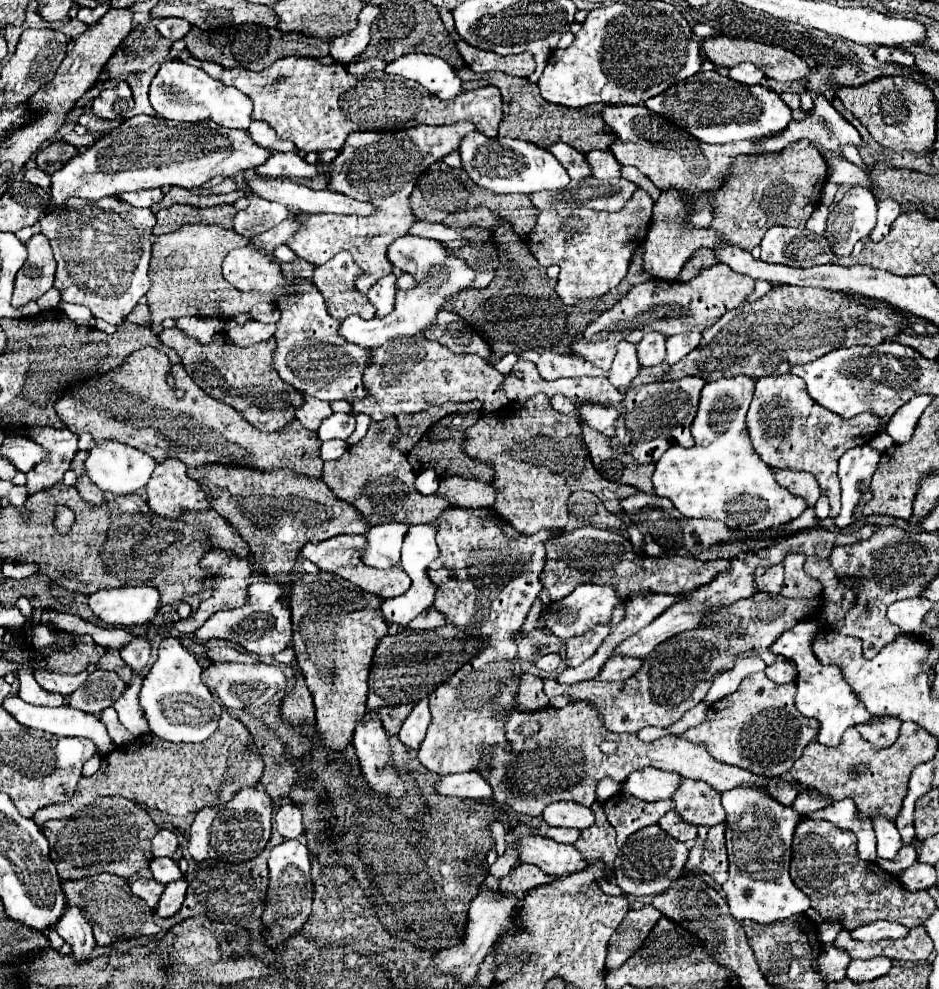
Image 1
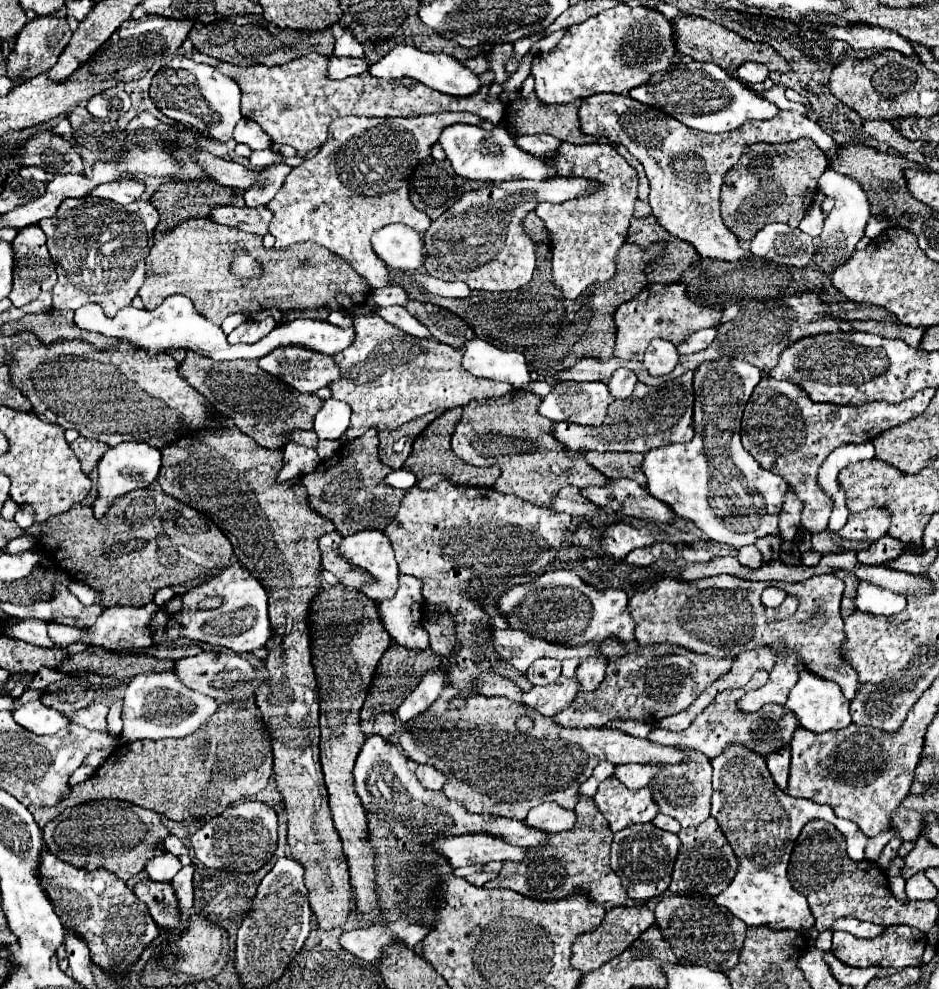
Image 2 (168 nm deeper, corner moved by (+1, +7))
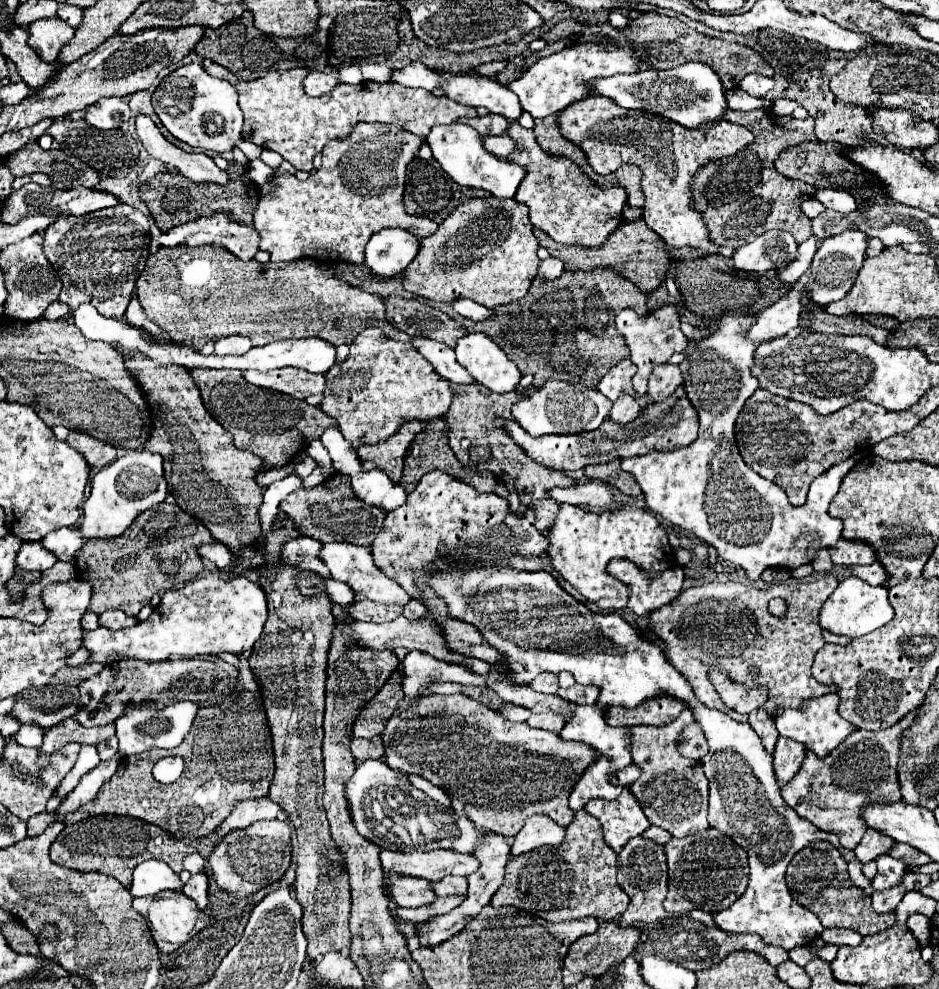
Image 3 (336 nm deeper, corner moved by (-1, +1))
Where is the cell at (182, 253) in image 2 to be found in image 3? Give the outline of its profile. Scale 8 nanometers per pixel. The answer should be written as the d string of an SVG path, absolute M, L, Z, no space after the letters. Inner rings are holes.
M159 247L157 253L149 255L147 265L137 279L137 297L147 317L157 323L159 329L171 333L171 339L193 341L197 347L203 347L207 339L221 339L227 335L245 335L253 345L267 345L277 339L293 337L321 337L333 345L341 345L351 343L355 335L369 325L383 329L397 341L409 341L407 333L387 321L381 295L349 285L335 275L333 267L313 259L283 263L271 271L271 267L265 269L265 265L255 259L235 259L235 255L223 251L223 247Z

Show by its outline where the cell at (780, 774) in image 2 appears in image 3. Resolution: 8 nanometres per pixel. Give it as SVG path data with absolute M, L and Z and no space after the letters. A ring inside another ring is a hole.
M779 737L775 751L773 751L773 765L775 765L775 775L779 785L789 783L789 779L799 771L801 761L805 757L805 747L793 739Z

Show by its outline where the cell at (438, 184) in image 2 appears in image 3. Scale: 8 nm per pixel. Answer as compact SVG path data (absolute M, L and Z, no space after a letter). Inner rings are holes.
M415 157L413 163L409 163L407 169L407 183L405 183L405 211L409 215L421 215L429 217L435 223L443 223L449 213L459 207L461 203L473 199L473 197L487 197L487 191L481 189L469 189L469 187L459 187L441 167L437 161L425 161L421 157Z

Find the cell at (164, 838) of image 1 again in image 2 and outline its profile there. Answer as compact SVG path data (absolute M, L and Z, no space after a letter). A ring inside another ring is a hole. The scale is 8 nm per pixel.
M169 835L167 839L165 839L165 849L169 851L169 853L173 853L173 855L177 855L177 857L183 857L183 855L189 855L189 849L183 845L183 841L181 839L177 839L175 835Z

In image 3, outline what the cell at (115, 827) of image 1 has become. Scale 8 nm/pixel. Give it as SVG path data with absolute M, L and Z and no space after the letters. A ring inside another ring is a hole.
M99 815L99 817L87 817L73 825L73 829L67 831L67 827L59 833L55 843L51 845L51 859L67 869L75 871L97 871L105 873L109 877L115 877L123 887L131 887L131 875L133 869L147 861L147 859L159 859L165 861L175 873L183 871L183 857L193 853L195 849L191 845L185 845L183 841L175 839L169 831L161 831L161 827L151 825L147 821L139 821L135 817L119 817L119 815Z

